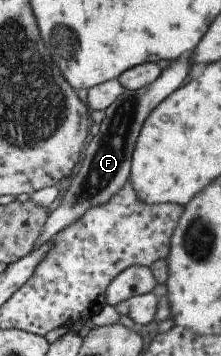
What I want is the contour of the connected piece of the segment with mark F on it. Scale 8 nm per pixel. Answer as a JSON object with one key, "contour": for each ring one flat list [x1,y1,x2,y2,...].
{"contour":[[181,56,179,59,170,61,164,69,160,69,160,75,150,85,146,84,136,90,123,90,116,97,116,101,112,101,104,109,104,120,99,124,98,133,90,139,76,175,70,179,70,185,60,199,58,207,48,215,32,251,38,249,42,243,46,243,60,229,78,221,86,209,90,209,92,205,106,203,116,191,120,191,129,179,132,150,143,121,156,105,182,85,182,81,185,82,192,75,196,75,196,71,198,69,192,61,187,56]]}

